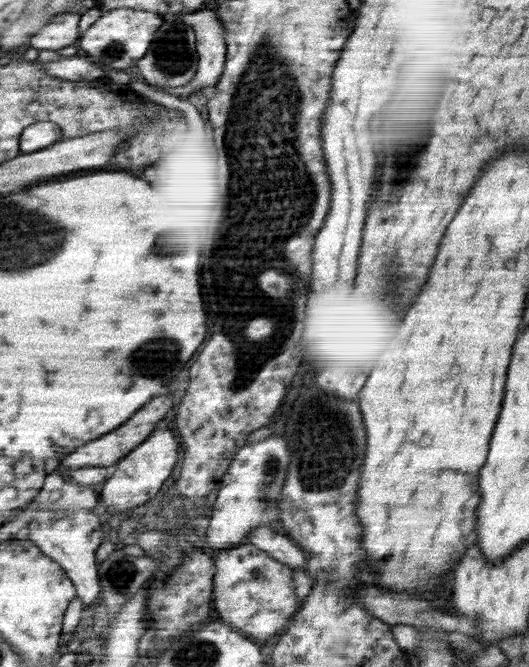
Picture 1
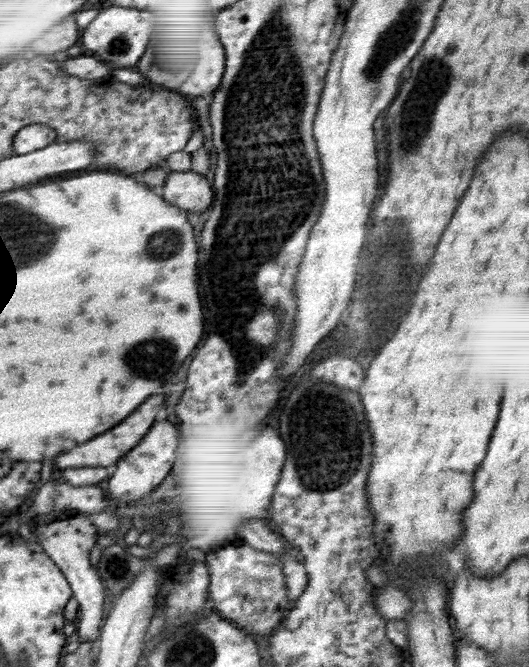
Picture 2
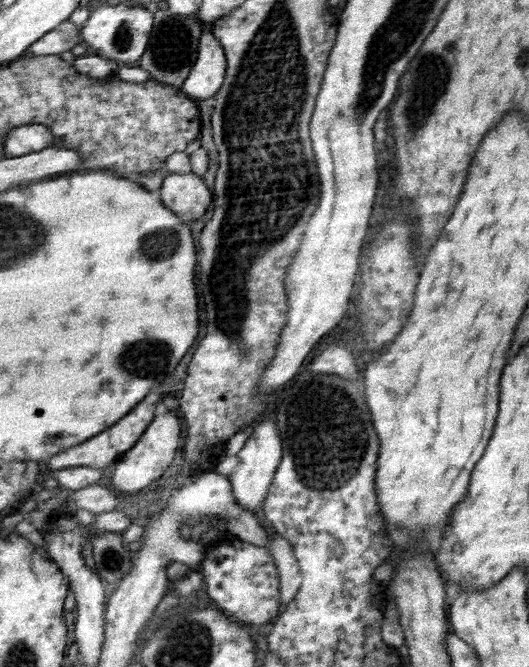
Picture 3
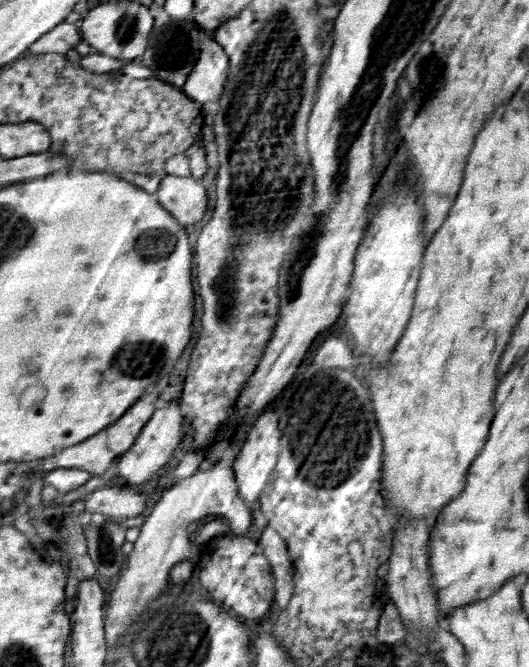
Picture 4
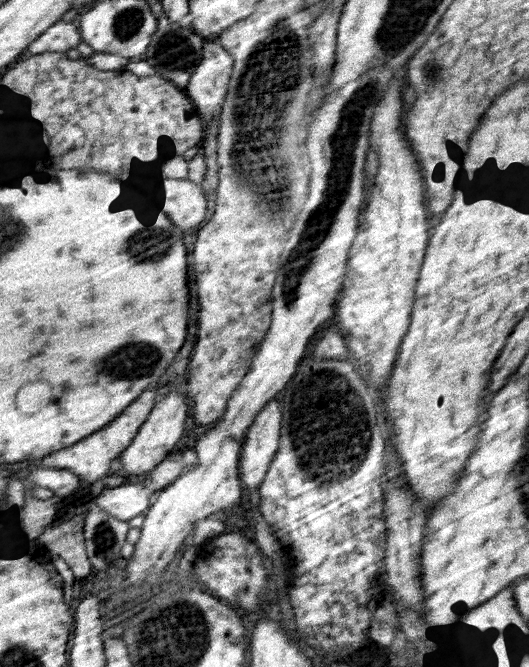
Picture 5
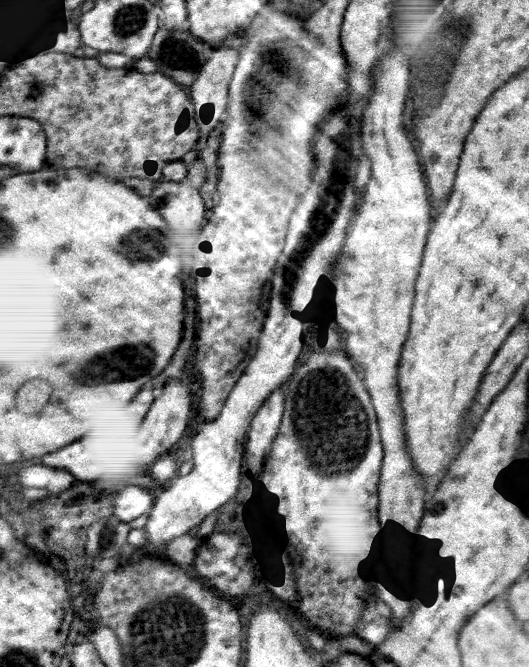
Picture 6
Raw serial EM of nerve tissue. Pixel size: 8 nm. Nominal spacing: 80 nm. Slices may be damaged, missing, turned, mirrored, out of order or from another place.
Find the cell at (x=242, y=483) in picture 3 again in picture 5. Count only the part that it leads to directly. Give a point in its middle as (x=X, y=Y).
(x=263, y=442)

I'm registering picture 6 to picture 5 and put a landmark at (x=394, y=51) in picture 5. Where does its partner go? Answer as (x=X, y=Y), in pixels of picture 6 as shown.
(x=394, y=51)

